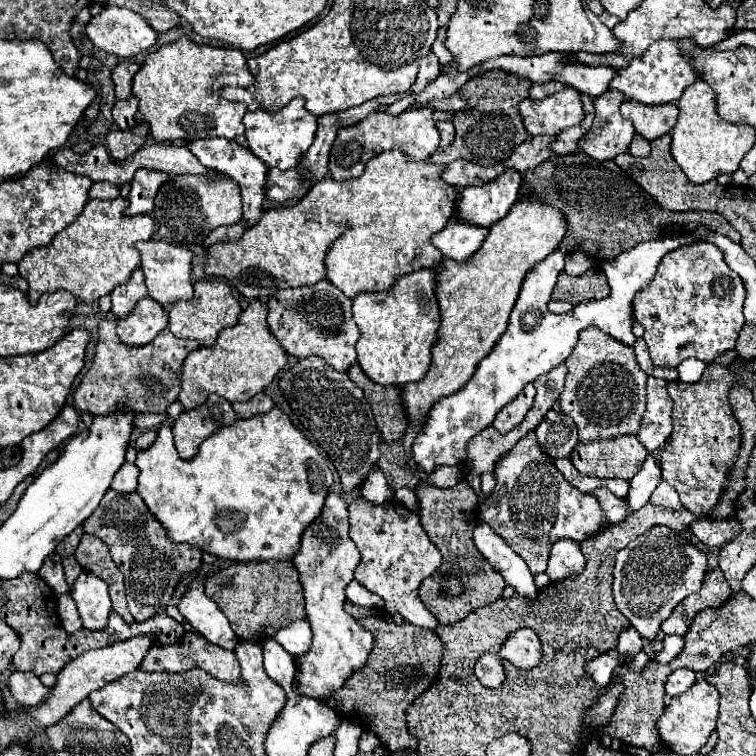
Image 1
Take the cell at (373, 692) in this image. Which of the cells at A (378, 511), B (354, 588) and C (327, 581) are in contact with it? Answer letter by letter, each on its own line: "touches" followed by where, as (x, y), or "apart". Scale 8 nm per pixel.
A: touches (417, 626)
B: touches (363, 606)
C: touches (360, 626)

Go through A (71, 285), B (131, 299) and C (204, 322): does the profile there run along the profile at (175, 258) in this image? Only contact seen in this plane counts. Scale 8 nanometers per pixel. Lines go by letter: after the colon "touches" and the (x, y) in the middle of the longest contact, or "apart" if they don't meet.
A: touches (138, 250)
B: touches (144, 280)
C: touches (184, 300)

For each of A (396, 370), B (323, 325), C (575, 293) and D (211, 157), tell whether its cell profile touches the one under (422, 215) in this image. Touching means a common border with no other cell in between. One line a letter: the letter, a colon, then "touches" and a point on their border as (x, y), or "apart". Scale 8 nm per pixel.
A: touches (394, 281)
B: touches (313, 284)
C: apart
D: touches (257, 220)

